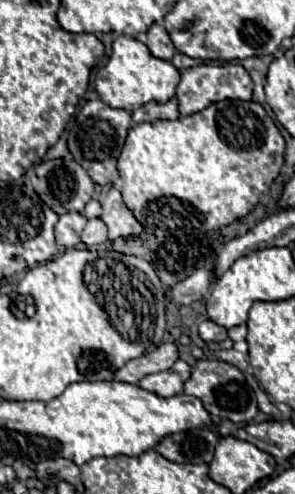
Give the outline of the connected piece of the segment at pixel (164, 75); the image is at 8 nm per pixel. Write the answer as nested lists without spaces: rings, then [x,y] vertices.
[[[117,36],[113,40],[113,52],[109,56],[109,62],[95,74],[95,90],[99,98],[111,108],[123,108],[129,112],[151,100],[157,100],[161,104],[167,102],[169,98],[173,98],[177,84],[179,70],[171,62],[155,58],[143,42],[129,36]]]

